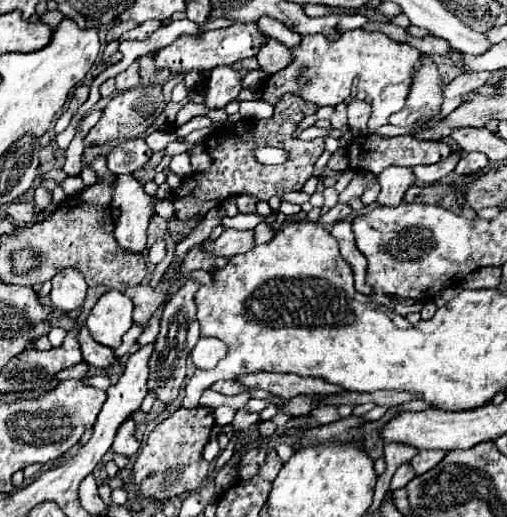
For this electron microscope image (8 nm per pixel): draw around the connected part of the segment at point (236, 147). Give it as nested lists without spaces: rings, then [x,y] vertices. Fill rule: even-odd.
[[[283,95],[275,103],[275,113],[271,119],[261,121],[237,121],[237,123],[225,123],[221,127],[215,127],[213,133],[205,139],[205,151],[211,157],[211,167],[193,173],[191,177],[183,179],[181,185],[175,189],[175,213],[179,219],[195,219],[205,217],[205,213],[217,205],[221,205],[225,199],[241,193],[249,193],[257,197],[259,201],[269,201],[271,197],[283,197],[285,193],[299,191],[305,181],[313,173],[313,165],[319,159],[319,155],[325,151],[325,141],[313,139],[313,141],[297,141],[294,137],[297,125],[303,121],[303,117],[313,115],[319,109],[319,105],[309,103],[301,99],[299,95]],[[272,145],[282,148],[289,154],[283,165],[261,165],[253,157],[255,147]]]

